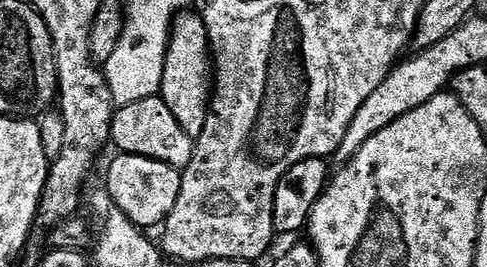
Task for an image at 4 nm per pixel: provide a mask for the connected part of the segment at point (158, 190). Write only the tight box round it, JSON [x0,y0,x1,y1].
[106,154,181,228]

